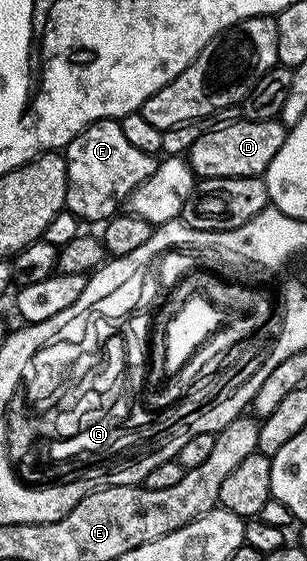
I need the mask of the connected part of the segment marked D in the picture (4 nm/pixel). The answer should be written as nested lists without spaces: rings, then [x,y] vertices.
[[[243,117],[237,123],[216,127],[205,135],[200,135],[186,152],[188,167],[197,180],[229,179],[230,177],[260,177],[274,161],[274,153],[282,149],[286,128],[279,119],[270,121],[250,121]]]

